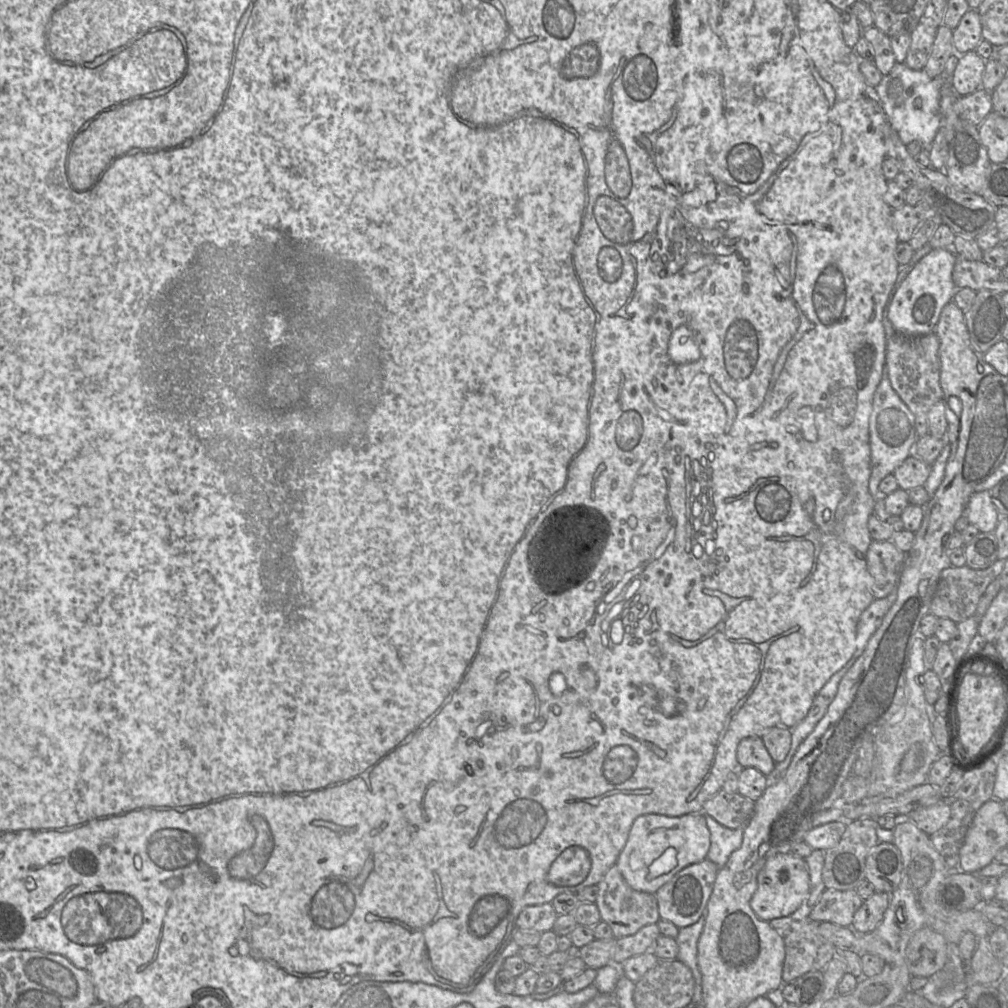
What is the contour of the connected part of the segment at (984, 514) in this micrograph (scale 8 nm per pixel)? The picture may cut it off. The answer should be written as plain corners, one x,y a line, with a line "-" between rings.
989,491
974,492
962,516
966,516
969,524
978,528
981,533
994,532
1001,518

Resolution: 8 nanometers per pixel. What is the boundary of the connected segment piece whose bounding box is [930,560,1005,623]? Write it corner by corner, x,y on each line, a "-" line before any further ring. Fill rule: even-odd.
997,560
984,570
974,570
968,566
944,569
939,577
936,591
931,601
930,613
937,618
947,618
955,623
960,623
975,616
978,603
988,585
996,580
1004,566
1005,560

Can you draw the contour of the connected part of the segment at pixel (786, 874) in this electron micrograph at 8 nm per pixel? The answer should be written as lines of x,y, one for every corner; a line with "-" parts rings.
791,853
777,854
767,859
757,876
757,889
750,900
754,913
763,921
786,916
799,916
805,911
810,892
810,878
805,858

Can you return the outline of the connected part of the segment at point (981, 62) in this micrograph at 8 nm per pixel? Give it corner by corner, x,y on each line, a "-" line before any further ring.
969,51
959,58
950,84
959,96
966,96
982,88
986,61
976,51

